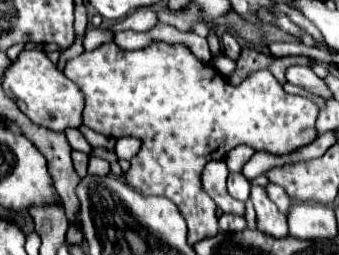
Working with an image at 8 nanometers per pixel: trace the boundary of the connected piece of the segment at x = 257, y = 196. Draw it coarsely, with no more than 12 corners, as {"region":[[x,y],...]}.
{"region":[[252,187],[250,195],[258,229],[286,237],[288,219],[274,207],[266,189]]}

